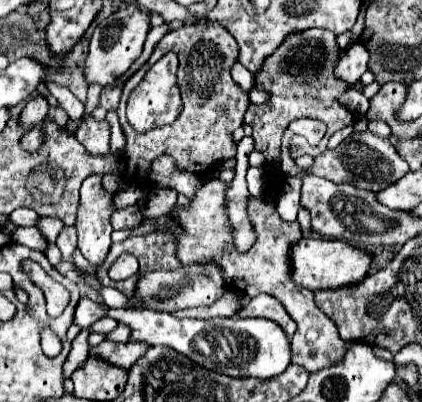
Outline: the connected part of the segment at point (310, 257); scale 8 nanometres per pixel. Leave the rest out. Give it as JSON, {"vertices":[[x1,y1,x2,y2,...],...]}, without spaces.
{"vertices":[[300,239,290,247,290,277,294,283,318,291,318,289,336,289,352,283,360,283,370,267,370,255,364,249,356,249,346,241,332,239]]}

